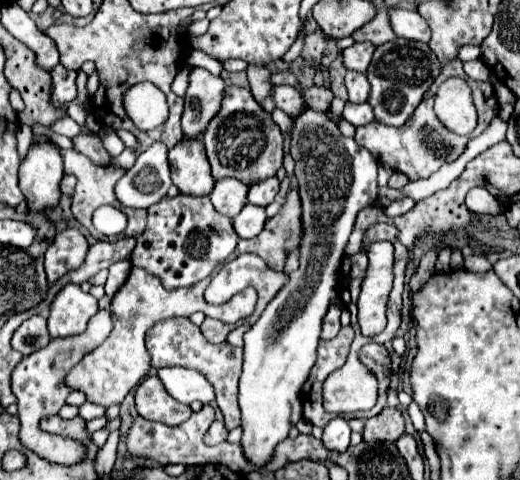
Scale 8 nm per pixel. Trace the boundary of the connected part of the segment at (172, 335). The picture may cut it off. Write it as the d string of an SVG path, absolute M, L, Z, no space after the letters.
M168 318L162 322L156 322L146 332L146 348L152 356L154 368L166 368L166 366L182 366L198 370L212 386L216 394L216 404L224 414L224 426L226 430L232 430L240 426L240 408L238 408L238 378L242 372L242 348L234 348L230 344L212 344L204 336L192 336L198 328L188 318Z

